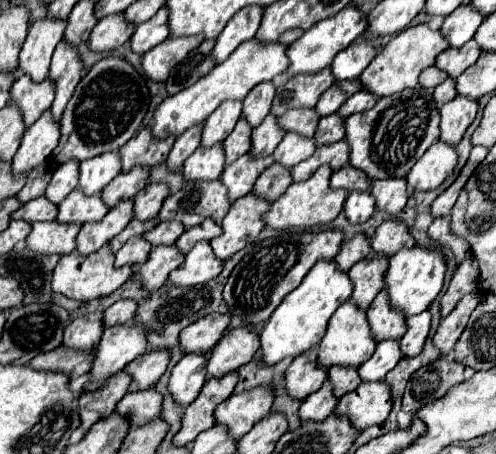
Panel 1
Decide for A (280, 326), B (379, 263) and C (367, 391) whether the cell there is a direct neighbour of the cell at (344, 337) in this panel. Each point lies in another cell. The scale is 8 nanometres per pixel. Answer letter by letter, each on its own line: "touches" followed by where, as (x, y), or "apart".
A: touches (330, 317)
B: touches (357, 304)
C: apart

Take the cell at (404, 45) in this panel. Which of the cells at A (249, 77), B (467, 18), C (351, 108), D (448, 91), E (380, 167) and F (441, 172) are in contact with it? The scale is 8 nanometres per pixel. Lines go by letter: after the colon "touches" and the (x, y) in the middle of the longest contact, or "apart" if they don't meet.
A: apart
B: touches (444, 37)
C: touches (371, 91)
D: apart
E: touches (398, 91)
F: apart

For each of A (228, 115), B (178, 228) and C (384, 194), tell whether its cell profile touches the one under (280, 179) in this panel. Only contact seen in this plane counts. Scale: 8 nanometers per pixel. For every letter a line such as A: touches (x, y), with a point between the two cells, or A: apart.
A: apart
B: apart
C: apart

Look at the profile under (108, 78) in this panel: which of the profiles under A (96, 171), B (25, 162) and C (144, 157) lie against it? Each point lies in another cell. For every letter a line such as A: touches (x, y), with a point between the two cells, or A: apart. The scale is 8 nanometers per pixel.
A: touches (100, 154)
B: touches (58, 141)
C: touches (129, 140)

